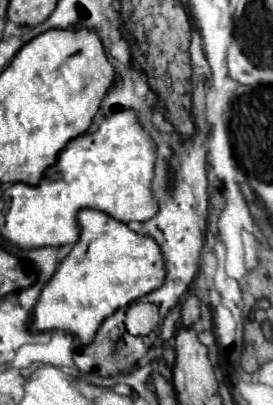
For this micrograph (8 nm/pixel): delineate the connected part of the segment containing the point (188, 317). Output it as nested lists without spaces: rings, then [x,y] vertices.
[[[189,296],[185,302],[183,302],[183,308],[181,308],[181,324],[185,328],[193,326],[195,322],[199,320],[199,300],[195,296]]]

